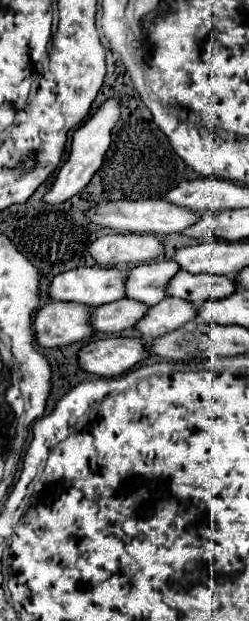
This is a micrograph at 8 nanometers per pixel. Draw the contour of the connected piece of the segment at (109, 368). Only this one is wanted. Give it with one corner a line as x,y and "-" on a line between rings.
104,338
80,348
78,366
96,376
118,376
148,356
142,338

